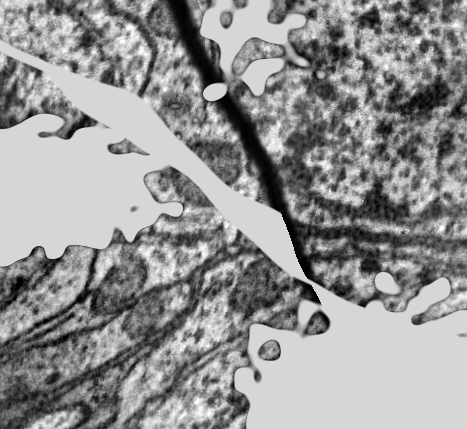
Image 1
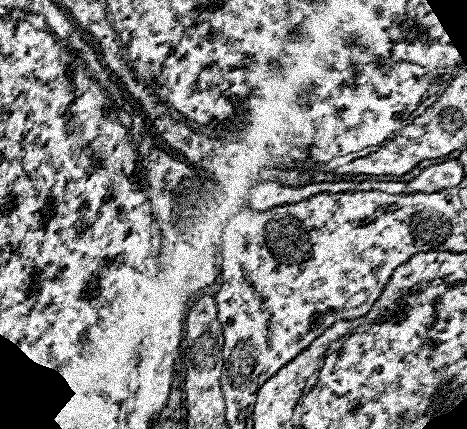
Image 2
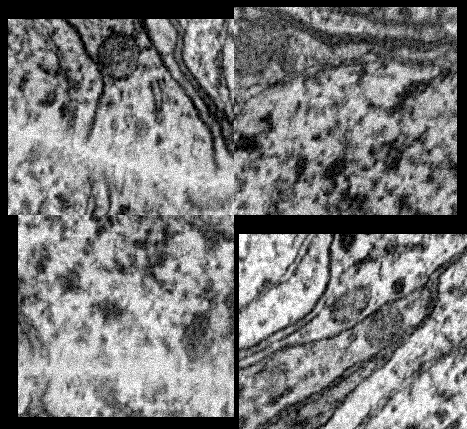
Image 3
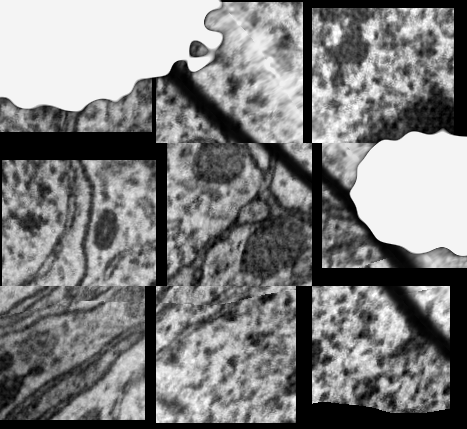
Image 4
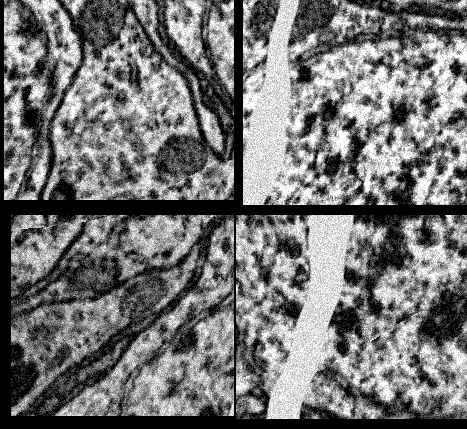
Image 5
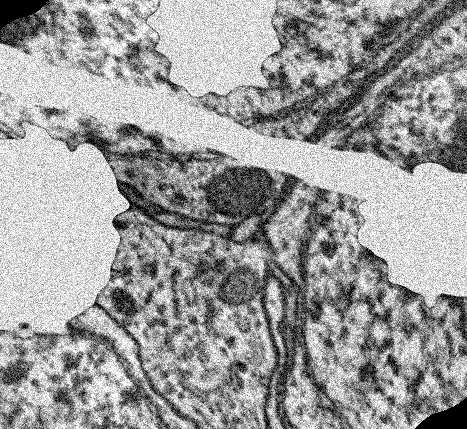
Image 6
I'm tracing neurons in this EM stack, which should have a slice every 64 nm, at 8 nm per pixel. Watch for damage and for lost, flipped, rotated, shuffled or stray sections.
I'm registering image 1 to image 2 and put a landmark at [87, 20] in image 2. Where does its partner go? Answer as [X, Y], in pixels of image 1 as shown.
[461, 229]

